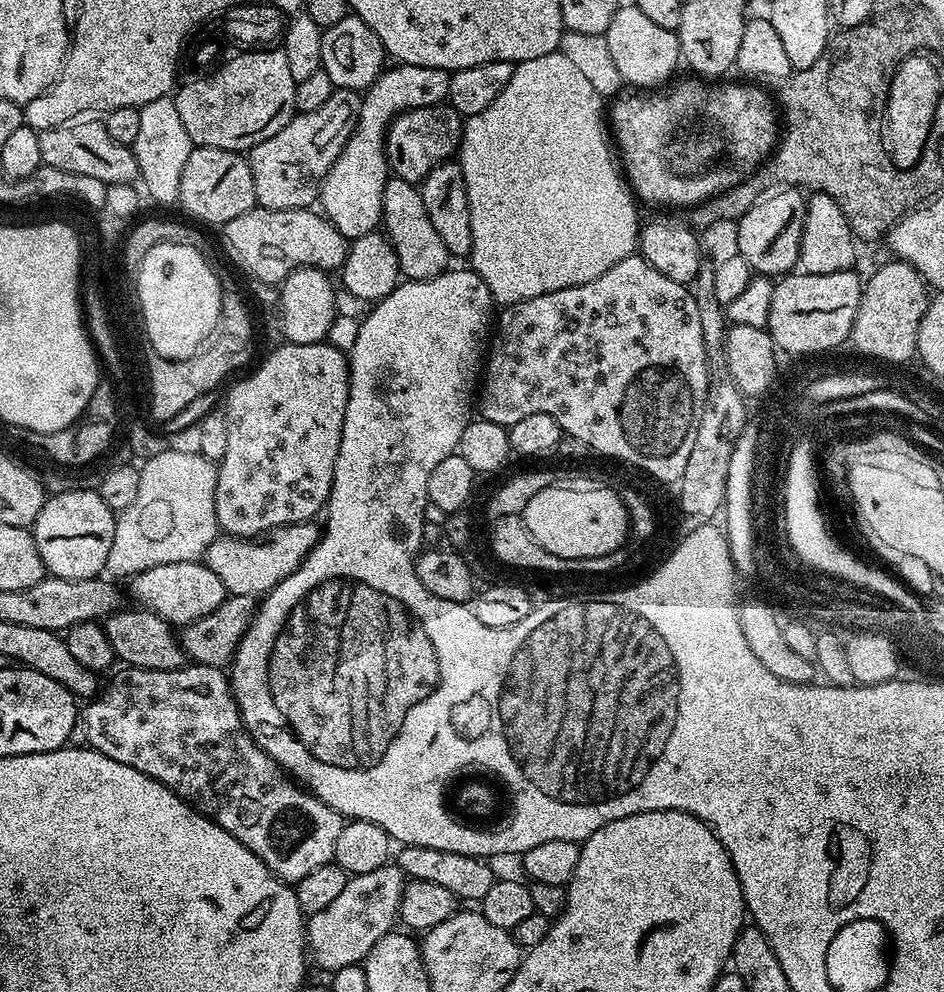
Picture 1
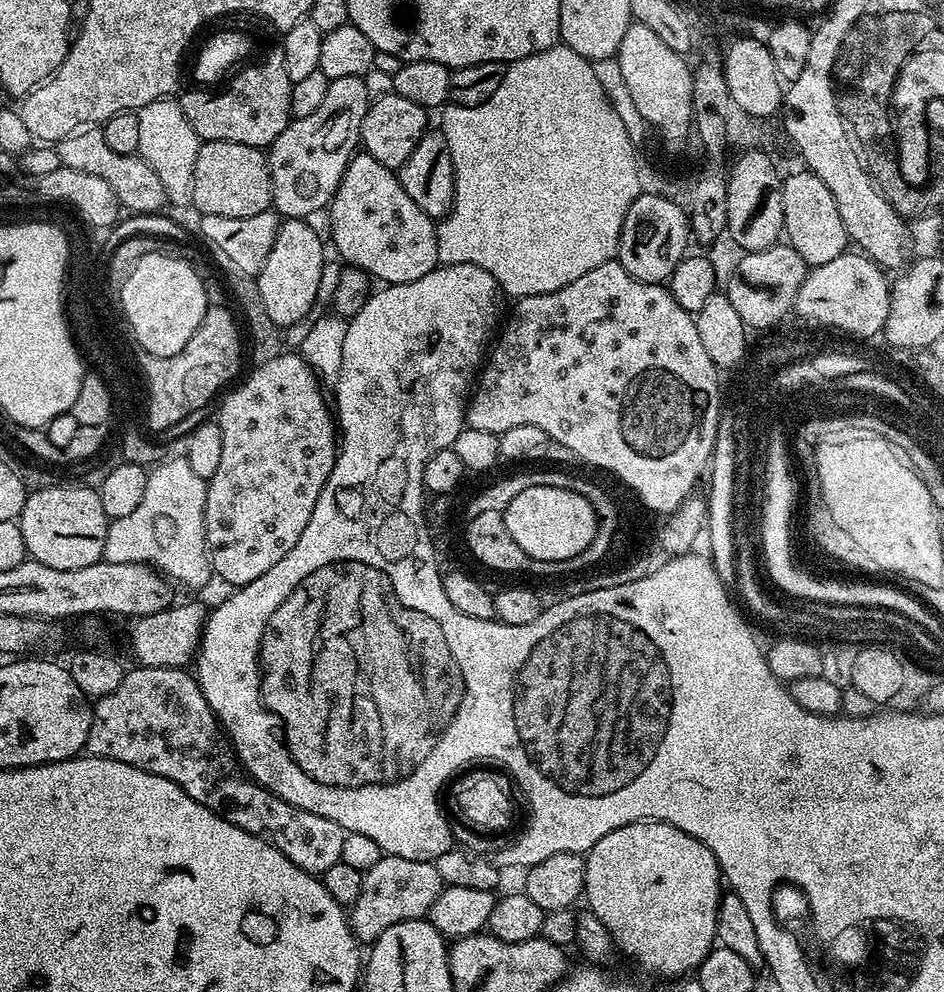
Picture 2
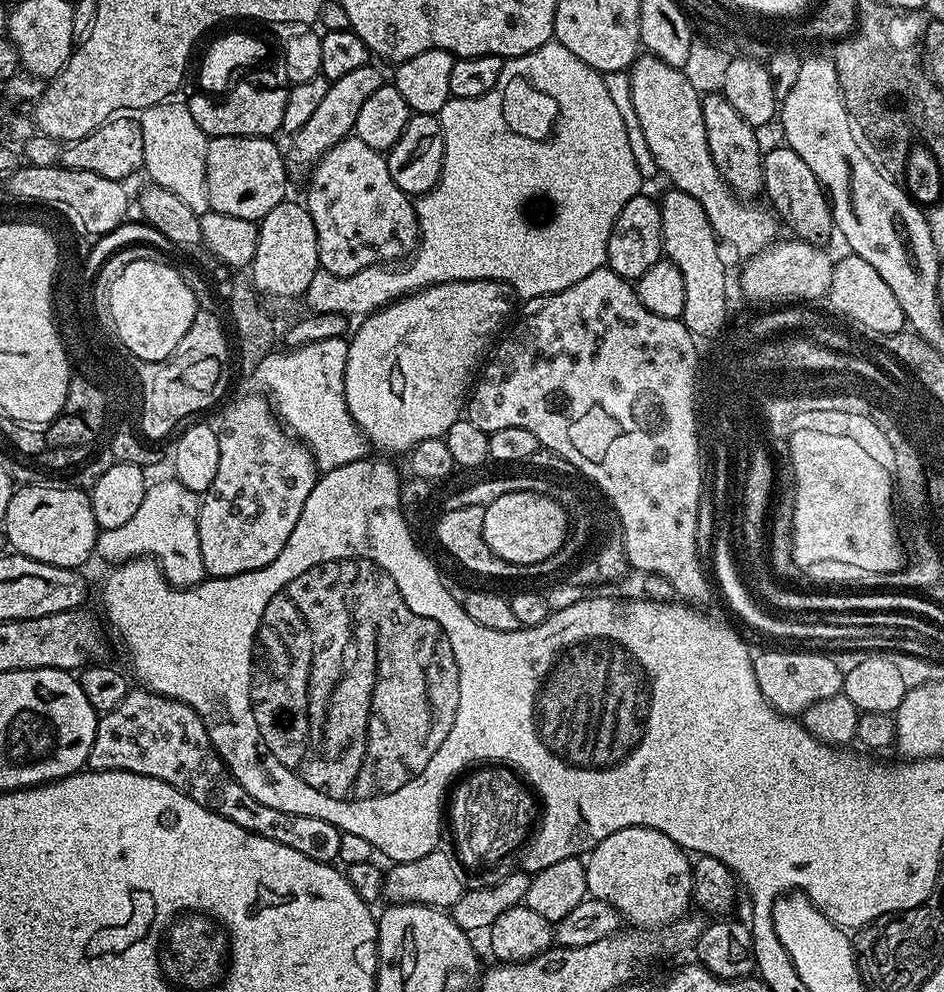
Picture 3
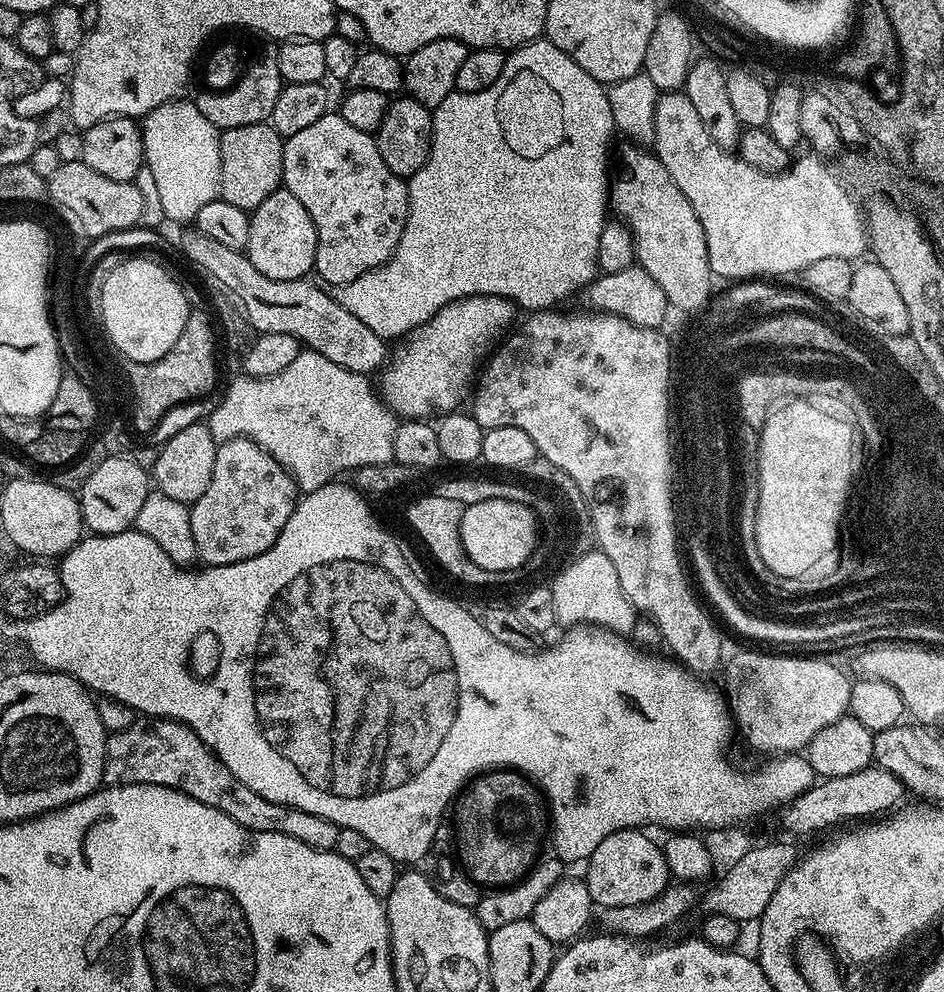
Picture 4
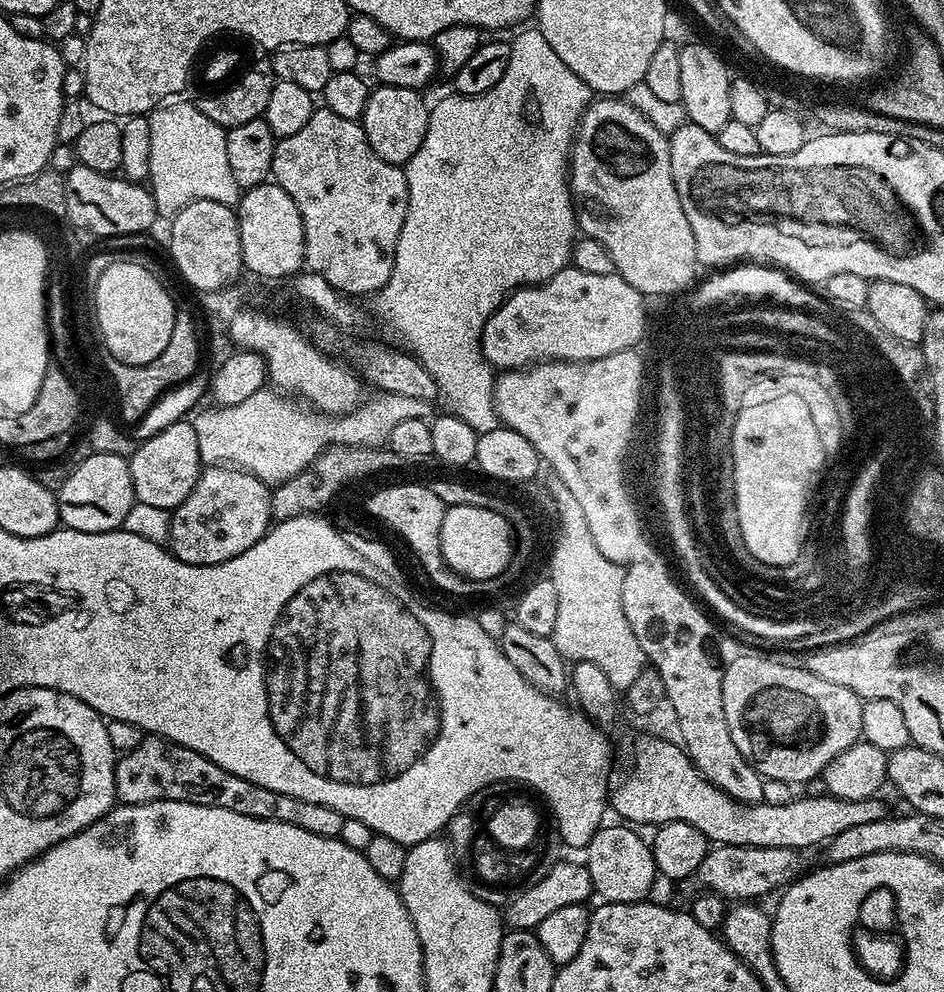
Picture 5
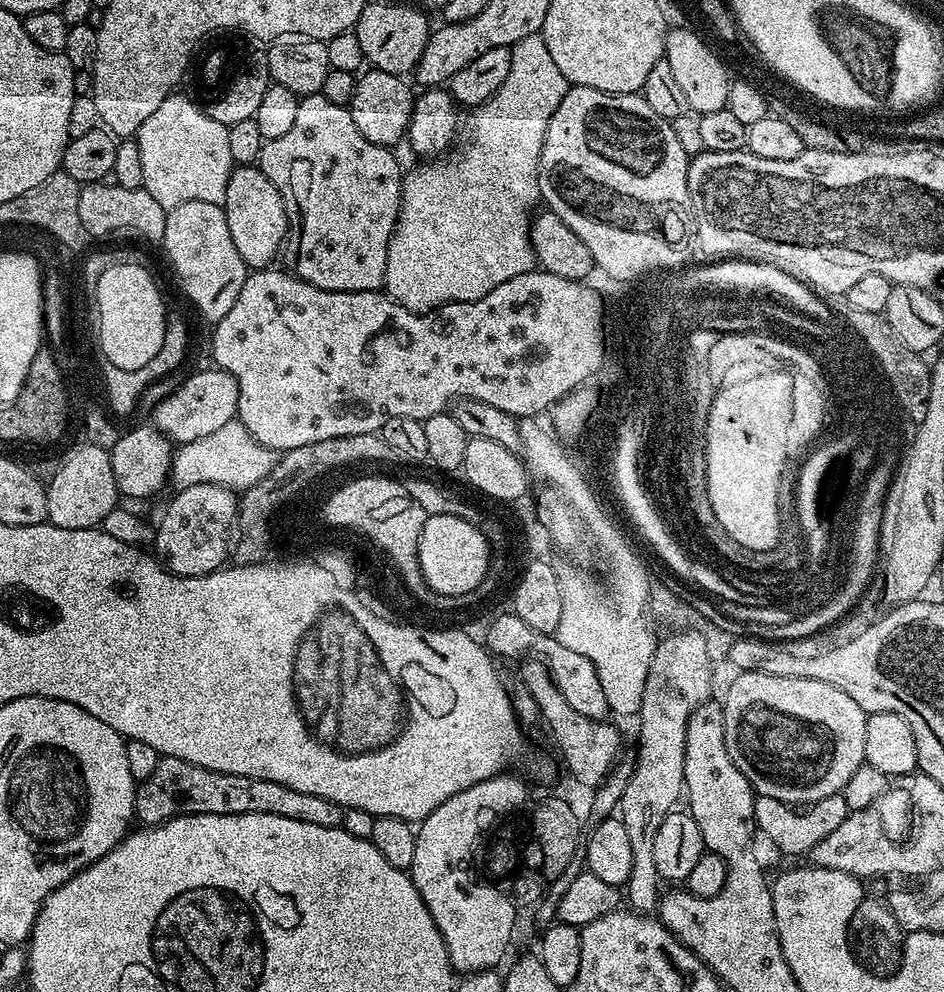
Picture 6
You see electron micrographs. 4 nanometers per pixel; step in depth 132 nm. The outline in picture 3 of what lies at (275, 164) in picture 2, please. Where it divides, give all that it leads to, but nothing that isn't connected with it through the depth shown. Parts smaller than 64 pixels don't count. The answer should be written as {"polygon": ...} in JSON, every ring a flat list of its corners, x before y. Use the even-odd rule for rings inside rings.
{"polygon":[[365,66,346,74,346,78,338,78,331,81,326,90,326,98,322,98,318,110,314,110,313,116,306,121,297,132,291,133,292,145,286,148,286,163,289,173,307,173,315,165,320,157,326,155,329,150,340,140,353,135,356,123,358,122,358,110,362,110,366,98,374,94,382,83,380,72,373,66]]}

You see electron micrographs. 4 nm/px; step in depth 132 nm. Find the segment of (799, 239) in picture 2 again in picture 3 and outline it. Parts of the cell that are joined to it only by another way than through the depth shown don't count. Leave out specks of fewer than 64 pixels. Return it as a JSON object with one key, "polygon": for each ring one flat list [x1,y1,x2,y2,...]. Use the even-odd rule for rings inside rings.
{"polygon":[[787,146,767,149,764,152,764,190,763,195,772,199,771,207,781,221,788,223,791,235,807,244,823,245,828,235,833,235,832,205,828,193,814,178,814,170,794,154]]}

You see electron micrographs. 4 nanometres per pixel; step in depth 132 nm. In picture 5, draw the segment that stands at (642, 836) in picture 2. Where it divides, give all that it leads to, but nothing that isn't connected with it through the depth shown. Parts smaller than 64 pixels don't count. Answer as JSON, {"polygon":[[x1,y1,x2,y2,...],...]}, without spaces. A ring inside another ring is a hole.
{"polygon":[[615,823,602,826,590,838,586,849,588,873,592,891,597,897,601,896,601,901,610,904,633,904,645,899,649,895,647,892,651,890,652,883,658,880,656,863,649,841,643,840,636,833,639,831,635,827]]}

